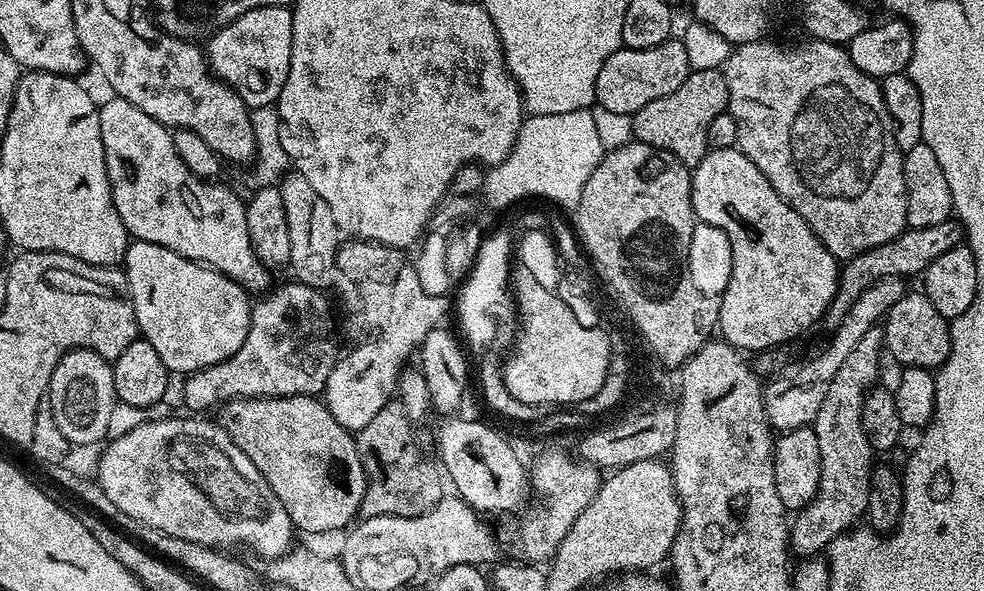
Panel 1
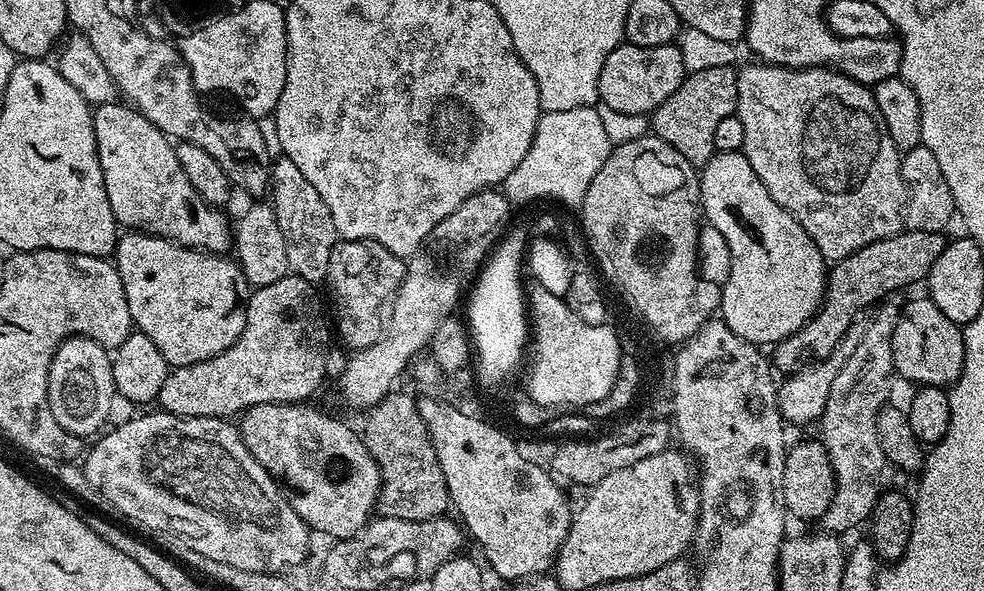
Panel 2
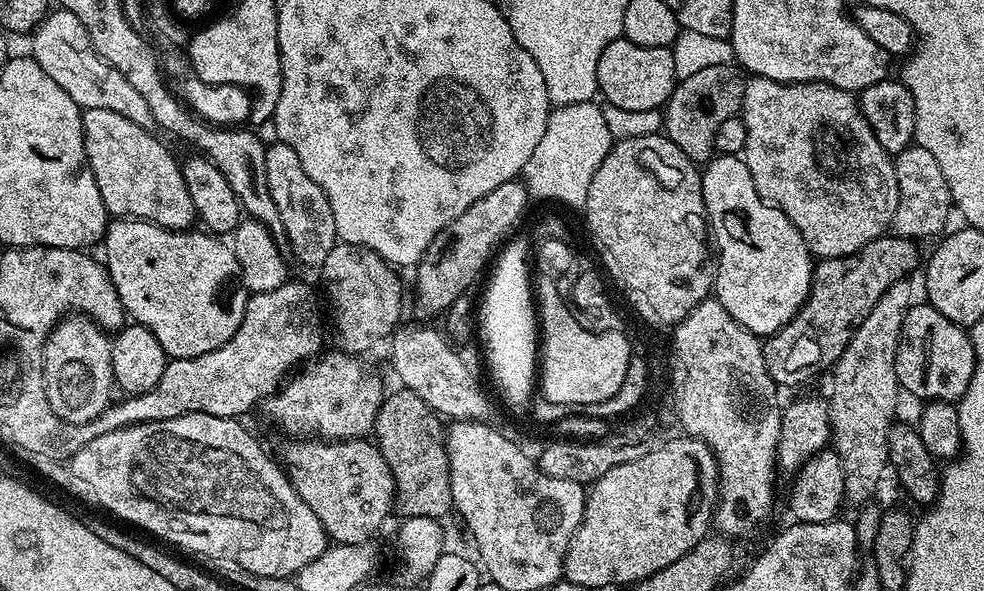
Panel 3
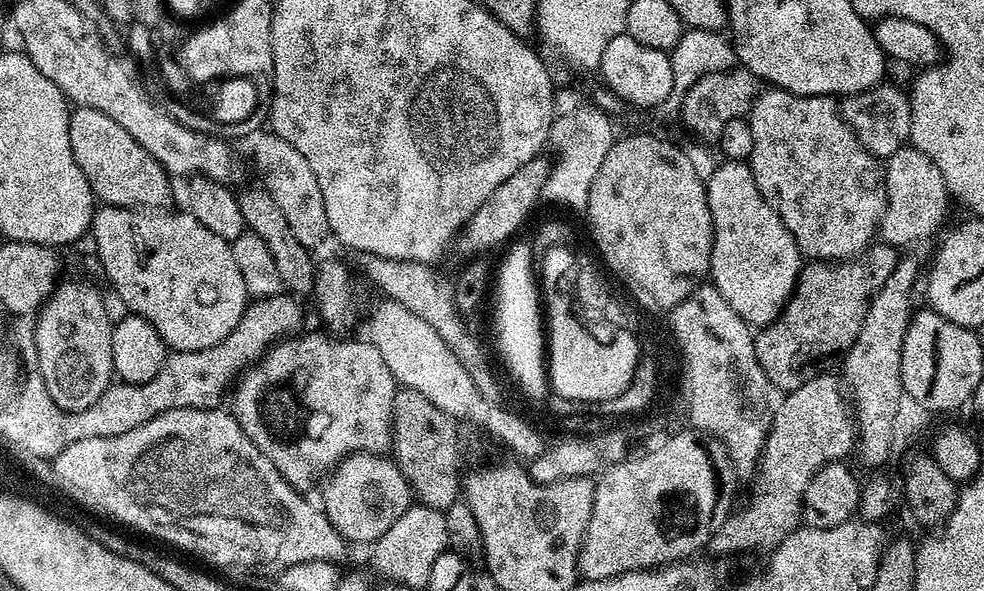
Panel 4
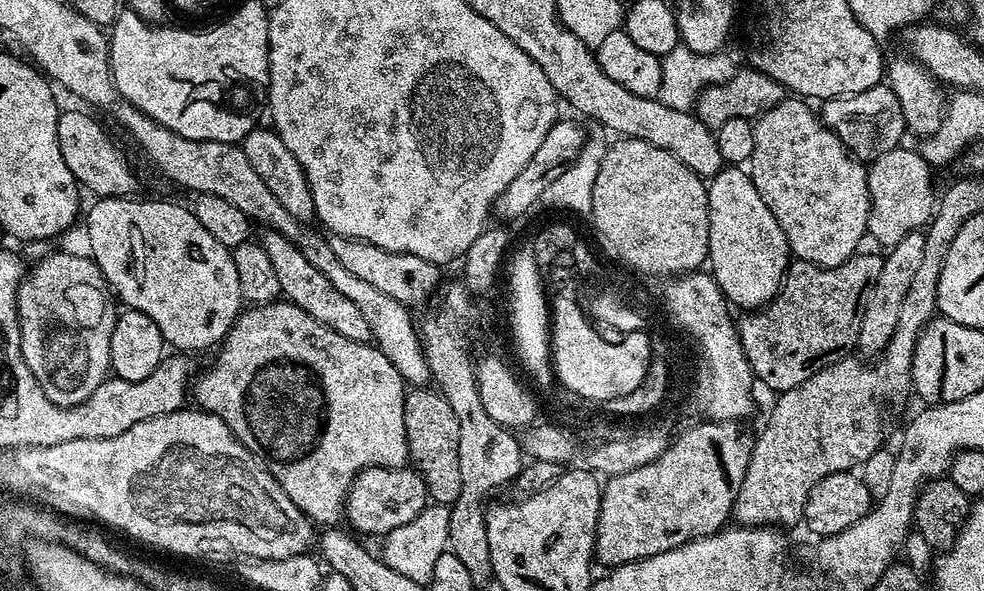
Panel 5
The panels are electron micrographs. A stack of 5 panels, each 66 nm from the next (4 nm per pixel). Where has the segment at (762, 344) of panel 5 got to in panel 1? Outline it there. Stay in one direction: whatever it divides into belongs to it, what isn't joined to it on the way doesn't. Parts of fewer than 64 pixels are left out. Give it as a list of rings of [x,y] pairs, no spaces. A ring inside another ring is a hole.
[[[949,218],[946,222],[938,222],[938,226],[907,227],[890,242],[886,242],[882,246],[874,246],[854,258],[843,261],[836,281],[836,293],[830,302],[828,311],[824,314],[823,327],[826,326],[828,330],[835,330],[846,318],[846,314],[854,301],[876,280],[881,280],[887,276],[919,277],[928,269],[930,262],[934,262],[934,258],[946,254],[946,250],[954,250],[964,239],[963,227],[955,219]]]

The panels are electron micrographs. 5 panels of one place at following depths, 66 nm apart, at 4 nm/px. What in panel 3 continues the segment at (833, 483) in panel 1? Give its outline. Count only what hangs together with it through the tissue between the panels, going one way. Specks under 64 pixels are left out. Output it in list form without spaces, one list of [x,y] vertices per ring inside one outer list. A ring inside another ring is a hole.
[[[907,279],[894,282],[878,302],[874,302],[874,310],[866,314],[860,327],[855,329],[852,340],[846,346],[846,350],[831,369],[832,396],[827,397],[828,417],[832,423],[831,447],[838,454],[838,458],[844,461],[844,499],[849,505],[859,506],[867,504],[873,499],[876,487],[884,476],[884,467],[889,467],[888,459],[888,431],[893,426],[896,412],[896,399],[902,396],[902,389],[896,377],[896,355],[898,354],[898,342],[902,322],[906,318],[908,309],[914,303],[912,288]]]

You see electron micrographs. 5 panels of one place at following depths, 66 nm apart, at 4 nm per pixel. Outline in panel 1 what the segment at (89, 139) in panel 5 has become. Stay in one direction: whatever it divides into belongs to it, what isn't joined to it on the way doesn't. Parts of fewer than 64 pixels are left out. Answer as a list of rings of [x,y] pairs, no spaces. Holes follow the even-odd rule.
[[[113,95],[111,99],[99,105],[102,146],[106,154],[106,174],[110,182],[114,210],[118,210],[118,218],[122,218],[122,226],[126,226],[129,237],[132,240],[145,240],[158,246],[166,246],[166,250],[174,250],[174,254],[182,254],[182,258],[197,260],[200,264],[207,264],[209,268],[216,268],[241,284],[249,294],[267,293],[274,284],[273,273],[252,249],[252,239],[246,226],[245,201],[239,200],[221,182],[200,180],[193,174],[186,162],[178,158],[172,132],[154,118],[150,118],[150,114],[138,110],[134,102],[126,102],[118,95]]]

